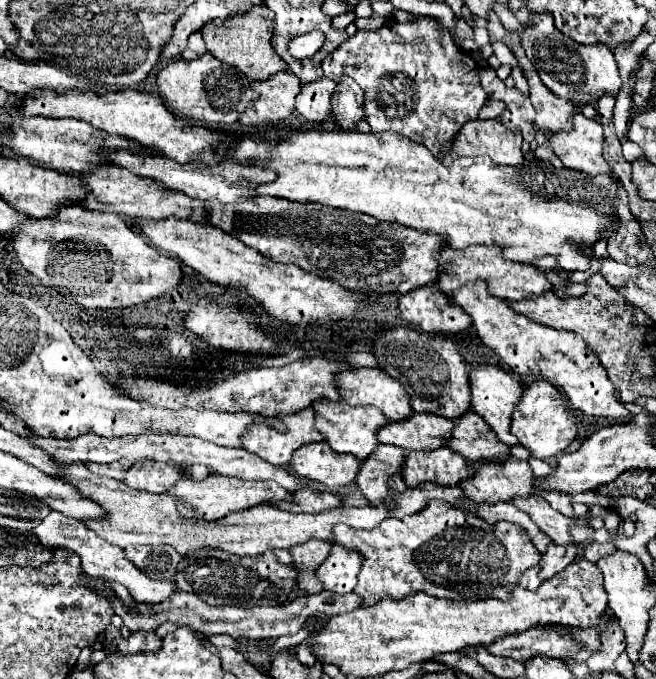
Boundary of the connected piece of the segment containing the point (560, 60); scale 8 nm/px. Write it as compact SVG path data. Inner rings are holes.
M549 14L533 18L533 28L527 28L521 34L521 44L525 54L537 68L543 86L547 86L559 98L571 100L575 104L595 104L601 96L617 96L621 90L621 76L613 52L603 46L581 46L563 36L555 26Z

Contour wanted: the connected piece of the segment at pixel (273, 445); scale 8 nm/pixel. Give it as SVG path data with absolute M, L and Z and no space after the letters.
M307 408L297 414L279 416L285 430L277 430L265 422L253 422L245 430L245 436L241 436L241 442L251 452L257 452L257 456L263 460L275 466L287 466L291 462L291 454L299 446L325 440L315 428L313 414L313 408Z

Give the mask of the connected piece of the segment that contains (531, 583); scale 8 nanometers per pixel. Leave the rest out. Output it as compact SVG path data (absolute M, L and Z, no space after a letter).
M539 564L527 568L527 570L521 574L521 578L519 578L519 586L521 586L521 588L527 588L527 590L537 590L539 584L541 584L541 580L539 580Z

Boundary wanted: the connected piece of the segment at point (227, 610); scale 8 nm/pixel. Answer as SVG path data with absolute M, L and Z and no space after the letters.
M177 592L169 602L163 602L161 606L143 606L139 604L137 608L129 608L121 604L119 600L113 600L115 612L123 618L123 624L129 632L139 632L139 630L155 630L157 624L171 620L175 624L189 624L191 628L203 632L205 636L213 634L227 634L231 638L251 638L251 640L267 640L267 638L279 638L285 634L297 634L297 630L305 624L307 618L313 616L333 616L333 614L343 614L349 610L355 610L357 604L357 594L333 594L333 592L319 592L313 596L303 596L297 600L291 600L289 604L283 606L263 606L263 608L239 608L239 606L209 606L205 604L199 596L193 596L189 592Z

